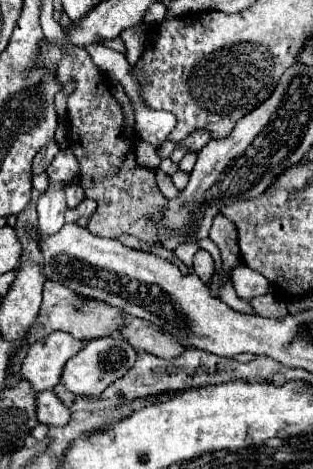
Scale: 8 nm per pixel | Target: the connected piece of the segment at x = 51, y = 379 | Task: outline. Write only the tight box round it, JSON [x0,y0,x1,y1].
[21,331,85,391]

